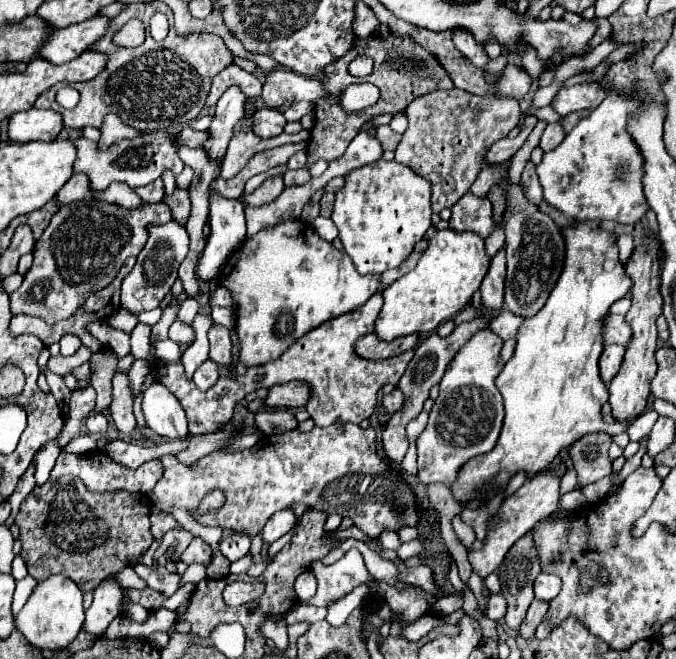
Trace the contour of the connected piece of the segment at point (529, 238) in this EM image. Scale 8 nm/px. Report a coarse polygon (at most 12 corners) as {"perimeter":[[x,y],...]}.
{"perimeter":[[518,184],[506,204],[504,306],[532,318],[564,262],[564,238]]}

